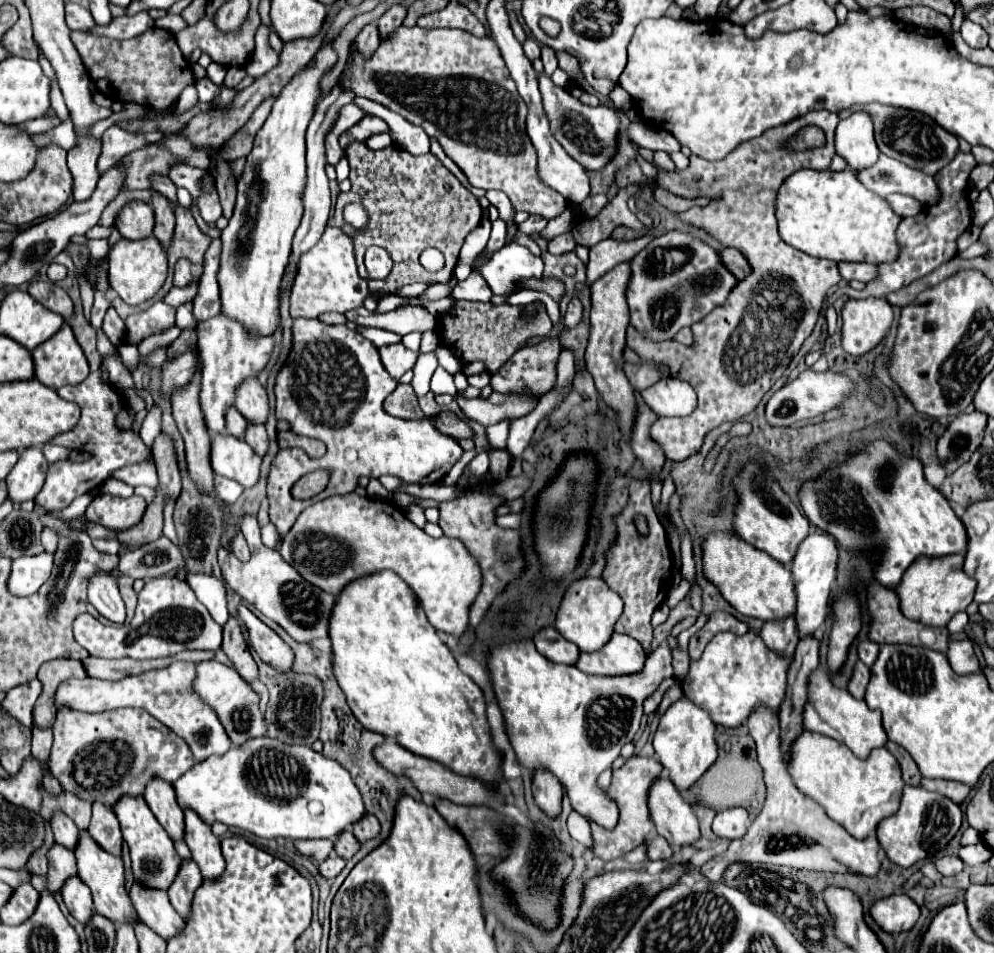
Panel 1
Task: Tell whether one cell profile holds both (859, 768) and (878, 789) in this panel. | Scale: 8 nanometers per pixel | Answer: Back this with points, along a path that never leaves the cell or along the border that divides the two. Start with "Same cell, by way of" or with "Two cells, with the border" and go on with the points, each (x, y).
Same cell, by way of (859, 785)

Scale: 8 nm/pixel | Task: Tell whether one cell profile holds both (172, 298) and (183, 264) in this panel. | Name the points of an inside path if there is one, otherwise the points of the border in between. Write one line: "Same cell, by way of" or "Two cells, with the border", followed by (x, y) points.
Two cells, with the border (174, 286), (187, 286), (194, 279), (195, 274)

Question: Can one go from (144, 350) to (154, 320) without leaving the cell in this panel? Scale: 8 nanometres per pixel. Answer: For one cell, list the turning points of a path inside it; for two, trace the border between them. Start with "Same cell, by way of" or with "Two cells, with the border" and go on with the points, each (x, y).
Two cells, with the border (137, 346), (139, 346), (140, 343), (147, 339), (148, 337), (164, 333), (167, 330), (176, 326)

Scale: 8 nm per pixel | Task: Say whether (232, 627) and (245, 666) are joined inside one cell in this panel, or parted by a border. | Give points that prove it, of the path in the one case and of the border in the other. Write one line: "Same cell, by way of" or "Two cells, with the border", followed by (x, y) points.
Same cell, by way of (235, 643)

